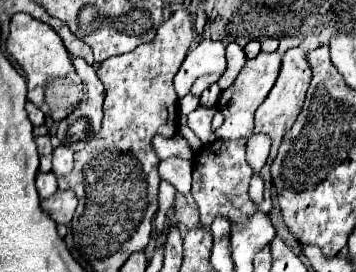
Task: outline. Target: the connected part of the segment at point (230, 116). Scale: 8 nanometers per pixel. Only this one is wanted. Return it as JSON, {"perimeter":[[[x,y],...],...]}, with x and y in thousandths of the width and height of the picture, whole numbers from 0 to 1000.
{"perimeter":[[[728,191],[728,206],[688,228],[688,243],[666,272],[660,301],[638,331],[626,331],[615,353],[610,404],[626,419],[629,445],[604,478],[610,507],[649,515],[649,507],[677,507],[677,500],[708,500],[716,408],[722,390],[750,360],[756,331],[767,324],[778,272],[784,272],[784,243],[789,243],[789,199],[784,191],[767,191],[767,199]]]}

